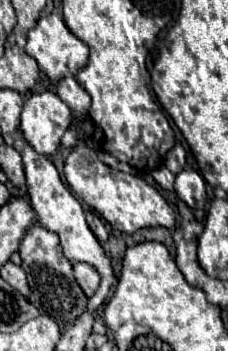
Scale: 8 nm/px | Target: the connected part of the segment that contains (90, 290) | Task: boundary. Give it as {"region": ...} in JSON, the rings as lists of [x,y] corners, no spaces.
{"region":[[[83,262],[81,264],[73,264],[73,270],[75,270],[77,284],[85,292],[85,296],[91,298],[97,292],[97,288],[99,288],[99,274],[97,274],[97,270],[93,266],[89,266],[89,264],[83,264]]]}

